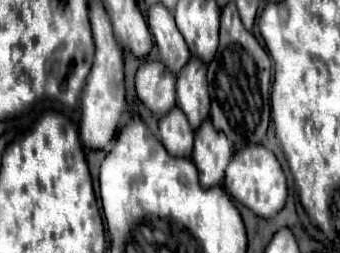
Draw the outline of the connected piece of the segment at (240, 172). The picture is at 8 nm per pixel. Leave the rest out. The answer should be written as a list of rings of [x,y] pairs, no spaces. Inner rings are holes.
[[[251,144],[243,150],[239,150],[233,160],[229,162],[229,168],[225,172],[225,190],[239,200],[245,208],[255,212],[261,218],[273,218],[285,204],[287,198],[287,182],[285,174],[275,158],[275,154],[259,144]]]

